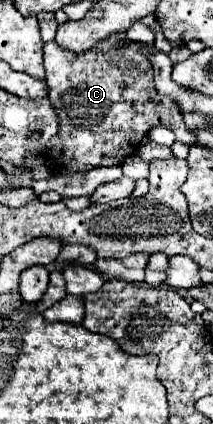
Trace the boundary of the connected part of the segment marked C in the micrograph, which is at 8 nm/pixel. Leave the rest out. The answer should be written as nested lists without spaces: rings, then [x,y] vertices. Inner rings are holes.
[[[126,31],[108,35],[92,49],[84,53],[72,53],[60,47],[56,41],[44,43],[44,67],[46,67],[46,85],[48,85],[48,101],[58,115],[58,133],[46,143],[46,157],[58,167],[60,175],[74,175],[76,171],[90,171],[92,167],[114,167],[122,165],[128,155],[134,155],[140,147],[142,137],[156,125],[164,125],[178,135],[178,141],[186,145],[194,145],[194,133],[186,129],[182,119],[182,111],[178,103],[160,95],[154,87],[154,69],[148,53],[156,53],[154,47],[138,47],[138,43],[126,37]]]

